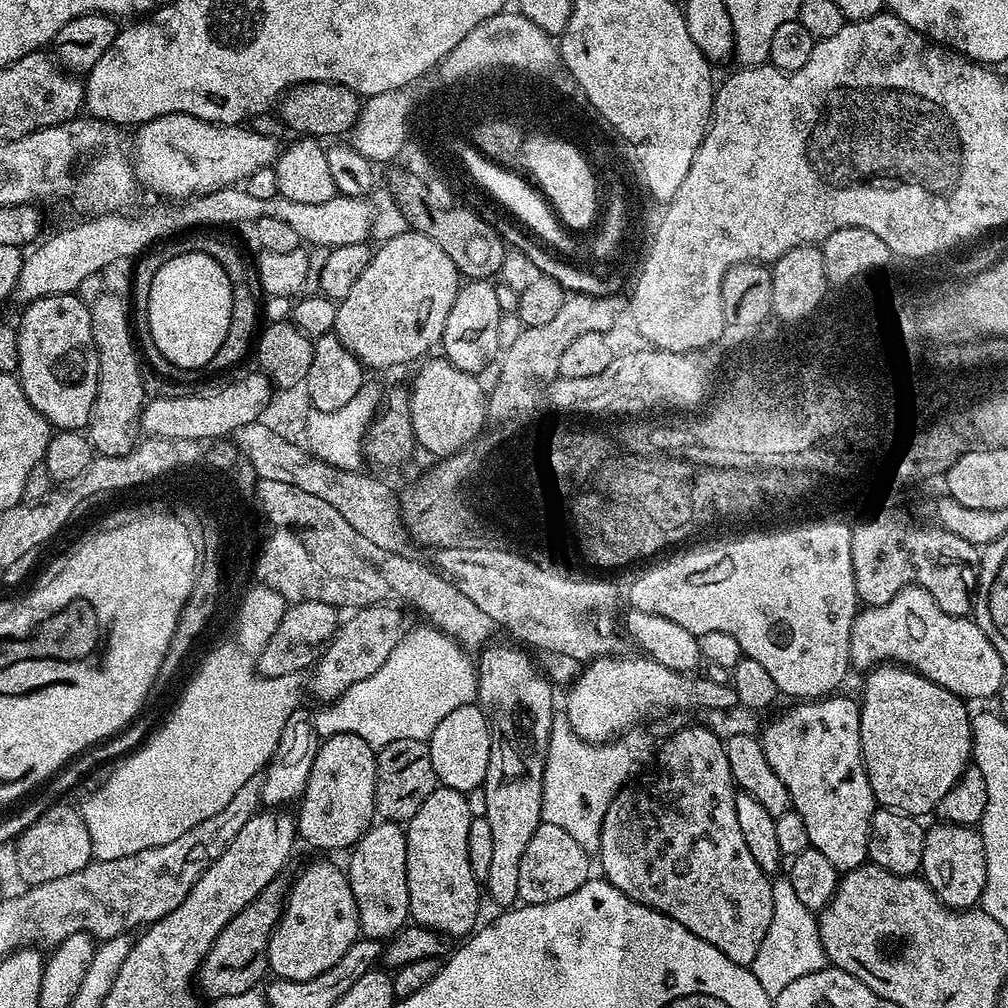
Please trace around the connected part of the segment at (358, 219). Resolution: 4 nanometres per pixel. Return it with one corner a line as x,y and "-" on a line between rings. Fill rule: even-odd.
337,194
327,202
307,205
290,202
284,197
274,199
256,198
256,212
262,217
279,218
294,228
301,239
315,247
334,248
342,245
363,243
371,233
372,208
363,197
341,196

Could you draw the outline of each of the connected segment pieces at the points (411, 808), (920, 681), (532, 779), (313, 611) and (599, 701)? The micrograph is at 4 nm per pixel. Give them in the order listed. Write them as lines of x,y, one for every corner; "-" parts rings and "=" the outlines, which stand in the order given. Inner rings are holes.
398,738
376,753
376,810
385,820
407,822
438,787
427,740
=
884,666
865,676
860,745
877,805
917,818
935,813
973,759
969,705
903,666
=
496,644
485,647
480,664
478,660
478,696
481,701
492,700
490,727
492,729
492,757
488,773
482,785
484,809
482,815
489,820
494,836
494,851
489,873
482,880
486,896
500,906
512,906
520,900
518,894
518,866
522,863
522,853
534,830
542,823
542,782
544,781
544,758
548,754
548,739
554,719
552,712
552,689
549,677
520,648
507,648
=
308,600
287,607
278,630
264,644
257,657
258,673
266,677
284,677
288,673
303,673
309,669
319,657
319,650
339,631
340,617
338,618
337,612
339,611
335,605
317,600
=
625,654
615,655
602,655
596,659
593,659
591,663
587,665
572,680
568,692
568,709
566,709
566,715
568,721
571,723
572,729
574,729
583,740
589,740
592,744
603,744
611,741
613,738
619,737
621,733
625,731
622,726
618,726
618,730
614,728
612,735
610,734
610,726
604,726
604,712
608,714
614,714
614,710
618,710
620,714
620,708
630,704
632,700
648,700
648,704
662,704
661,708
656,710
656,717
663,717
665,714
671,713
673,708
692,708
695,704
701,704
701,709
711,708
733,708
738,704
736,698
736,689
728,684
715,684
710,682
707,678
700,678
700,680
690,680
687,675
675,672
672,669
667,669
666,666
662,666
654,659
651,658
634,658
632,656
624,656
-
604,698
610,700
614,698
616,704
604,704

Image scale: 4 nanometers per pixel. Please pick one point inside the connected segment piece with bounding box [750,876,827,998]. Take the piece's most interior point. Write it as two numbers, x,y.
792,948

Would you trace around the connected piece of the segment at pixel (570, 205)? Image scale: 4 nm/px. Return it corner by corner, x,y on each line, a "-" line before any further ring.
538,130
533,136
523,137
519,155
524,155
523,171
530,177
532,184
539,189
541,195
551,204
553,211
559,217
560,223
568,230
588,228
597,223
598,206
596,210
596,176
589,157
568,138
559,135
547,136
547,131

